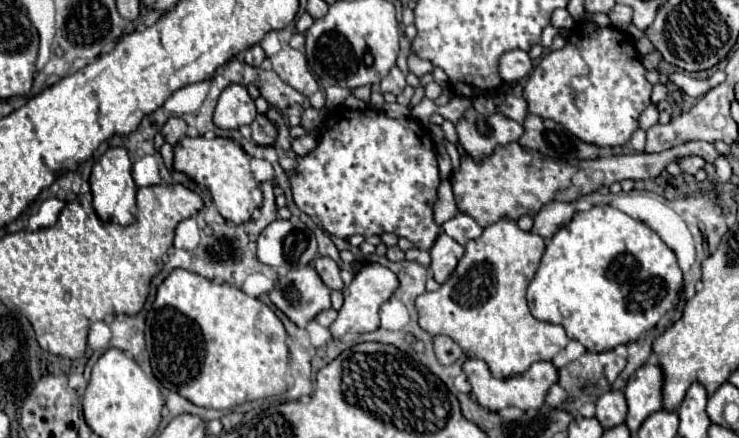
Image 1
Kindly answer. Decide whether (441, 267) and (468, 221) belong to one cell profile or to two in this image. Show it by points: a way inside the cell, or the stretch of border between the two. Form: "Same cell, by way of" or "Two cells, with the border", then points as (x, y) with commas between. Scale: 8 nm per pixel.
Two cells, with the border (443, 231), (448, 236), (450, 236), (450, 238), (456, 240), (458, 244), (461, 244), (465, 247)

